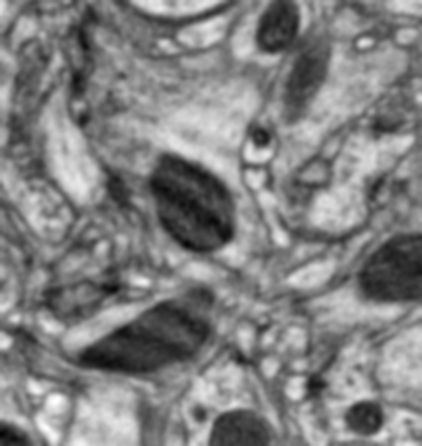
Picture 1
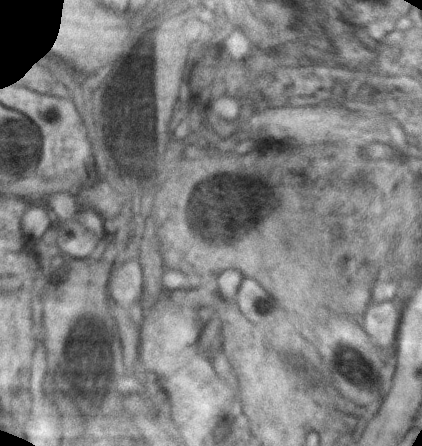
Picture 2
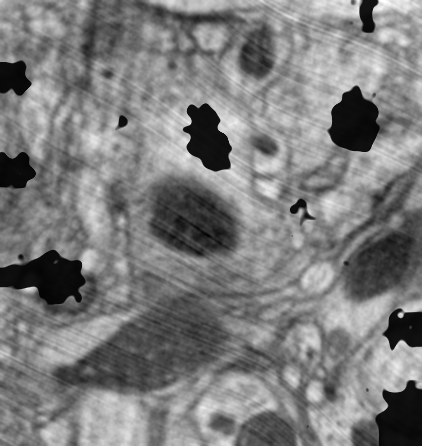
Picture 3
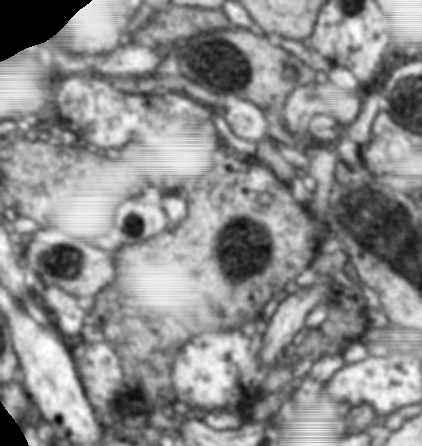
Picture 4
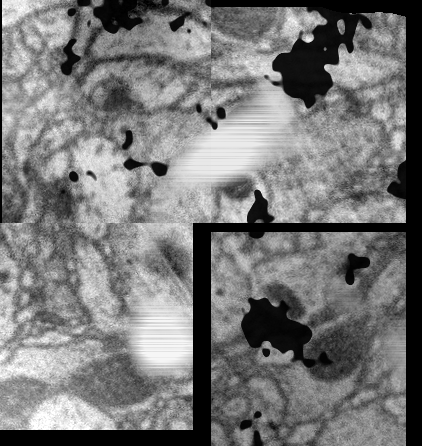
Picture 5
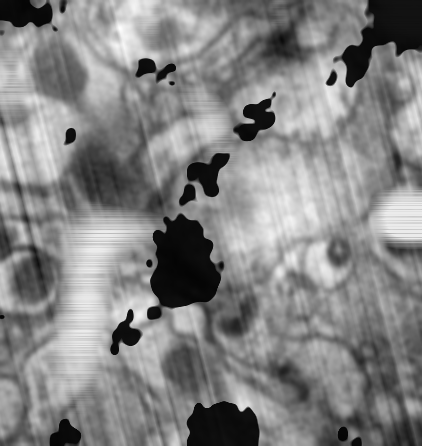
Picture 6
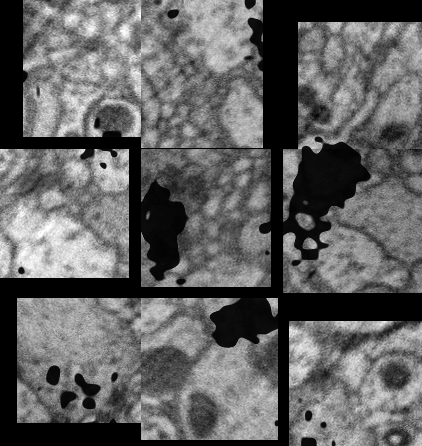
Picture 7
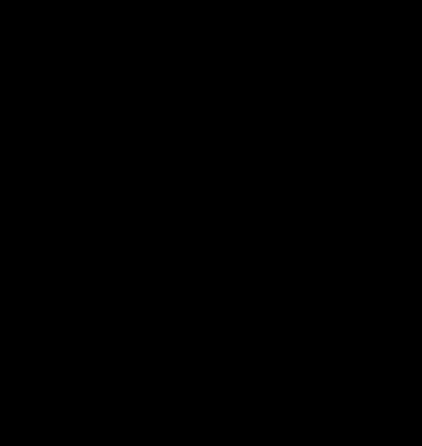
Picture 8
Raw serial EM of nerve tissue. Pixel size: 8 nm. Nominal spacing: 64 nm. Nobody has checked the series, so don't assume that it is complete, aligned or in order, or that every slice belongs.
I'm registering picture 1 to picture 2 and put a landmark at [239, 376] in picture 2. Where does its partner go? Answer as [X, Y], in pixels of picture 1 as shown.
[331, 132]

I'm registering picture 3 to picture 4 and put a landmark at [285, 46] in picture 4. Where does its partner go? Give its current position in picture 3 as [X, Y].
[355, 354]

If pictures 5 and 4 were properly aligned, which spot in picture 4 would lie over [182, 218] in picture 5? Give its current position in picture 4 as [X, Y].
[195, 277]

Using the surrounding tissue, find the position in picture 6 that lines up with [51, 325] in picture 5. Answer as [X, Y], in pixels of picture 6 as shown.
[147, 98]

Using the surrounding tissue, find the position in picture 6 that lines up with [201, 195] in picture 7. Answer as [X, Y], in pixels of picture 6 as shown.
[415, 356]

